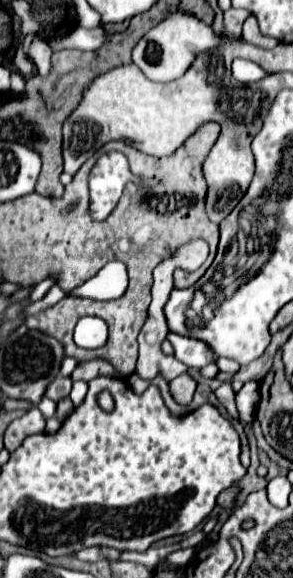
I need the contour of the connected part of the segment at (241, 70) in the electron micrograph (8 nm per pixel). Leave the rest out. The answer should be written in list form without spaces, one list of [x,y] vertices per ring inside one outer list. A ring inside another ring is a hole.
[[[242,58],[233,60],[232,70],[234,70],[234,78],[236,78],[238,82],[244,82],[244,84],[248,84],[248,82],[260,82],[262,78],[268,76],[266,70],[262,70],[262,68],[256,66],[254,62],[242,60]]]

